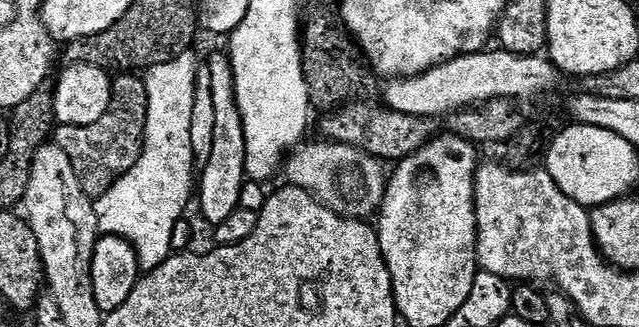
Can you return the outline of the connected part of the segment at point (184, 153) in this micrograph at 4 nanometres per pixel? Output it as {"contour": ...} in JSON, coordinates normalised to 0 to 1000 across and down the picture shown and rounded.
{"contour":[[[302,159],[282,168],[263,193],[239,199],[227,214],[225,245],[232,278],[232,352],[228,355],[228,422],[213,511],[196,529],[161,602],[147,615],[147,654],[153,673],[155,716],[191,725],[216,771],[218,826],[233,829],[250,817],[269,780],[269,706],[279,673],[288,664],[285,636],[299,624],[307,578],[307,508],[300,462],[300,303],[307,291],[307,242],[313,190]]]}

